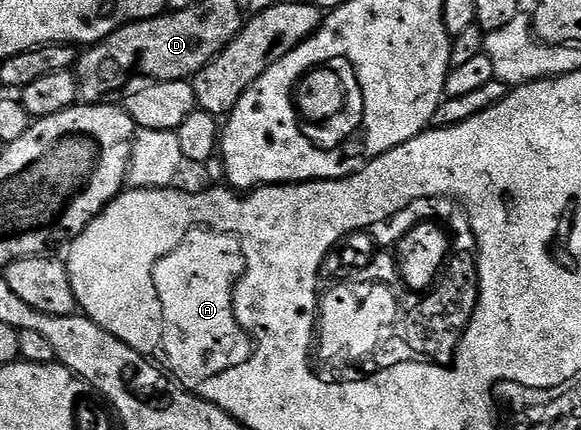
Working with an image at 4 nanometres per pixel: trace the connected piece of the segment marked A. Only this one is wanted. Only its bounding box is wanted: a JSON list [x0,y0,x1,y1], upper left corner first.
[152,227,253,385]

